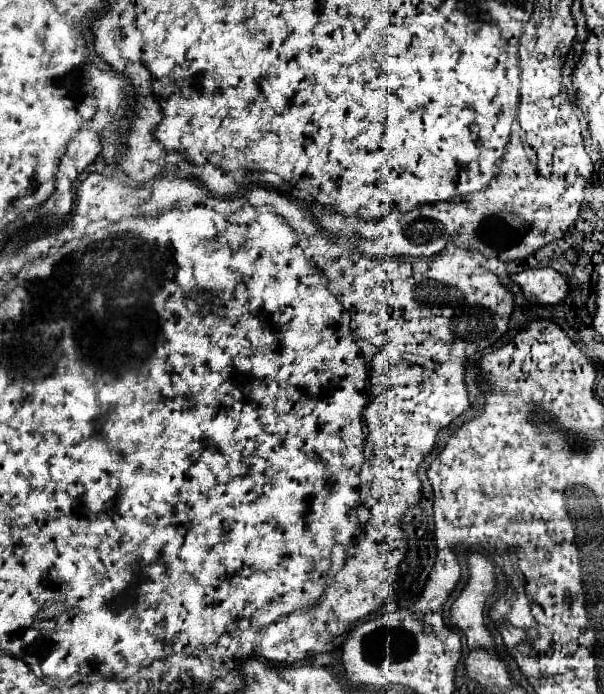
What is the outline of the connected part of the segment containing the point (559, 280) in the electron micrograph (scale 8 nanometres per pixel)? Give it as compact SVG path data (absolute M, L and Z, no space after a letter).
M527 269L511 275L511 279L521 285L525 299L535 305L557 305L571 291L569 279L555 269Z

